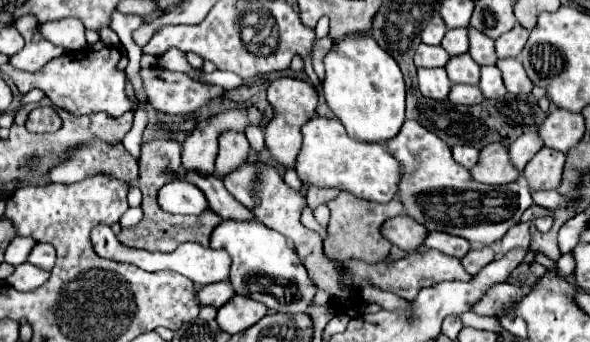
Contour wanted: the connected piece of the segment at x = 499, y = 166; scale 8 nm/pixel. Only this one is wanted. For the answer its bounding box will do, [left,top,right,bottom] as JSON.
[470,142,518,184]

